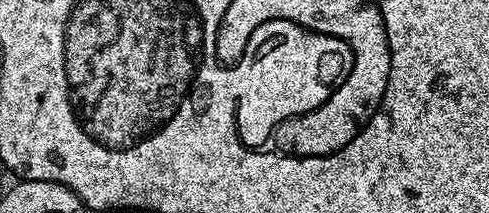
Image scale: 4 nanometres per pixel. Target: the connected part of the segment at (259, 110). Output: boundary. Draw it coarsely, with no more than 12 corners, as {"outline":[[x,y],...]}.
{"outline":[[260,23],[237,58],[238,137],[320,107],[354,66],[344,39]]}

